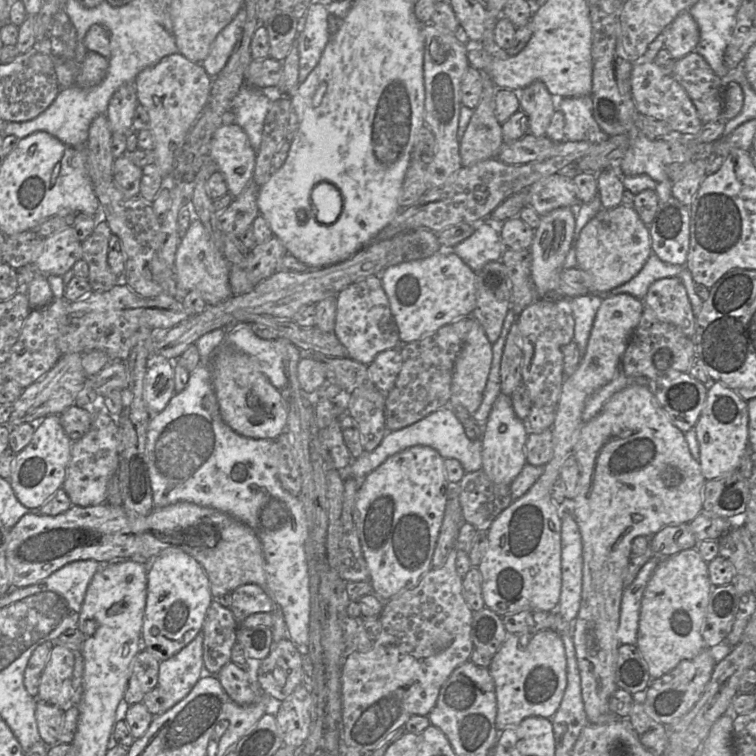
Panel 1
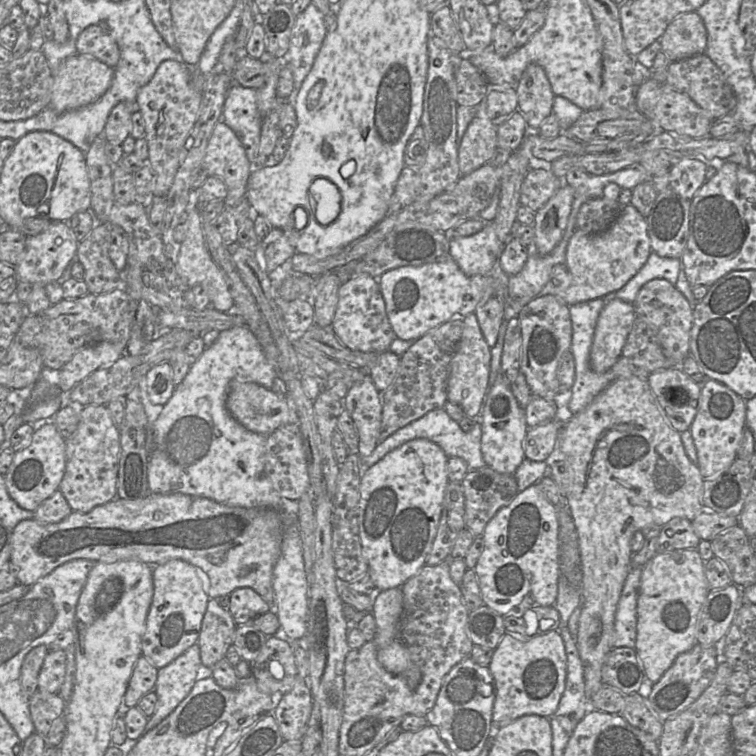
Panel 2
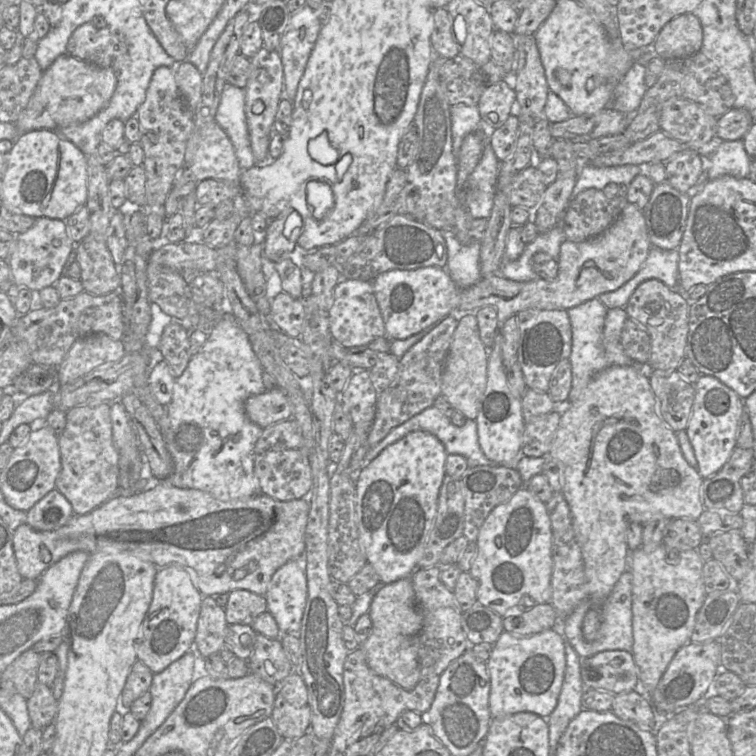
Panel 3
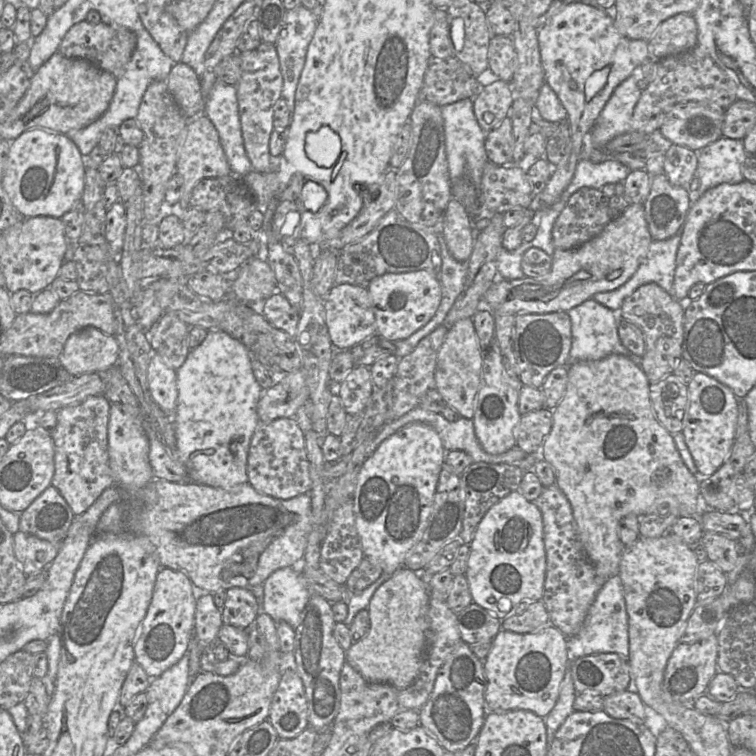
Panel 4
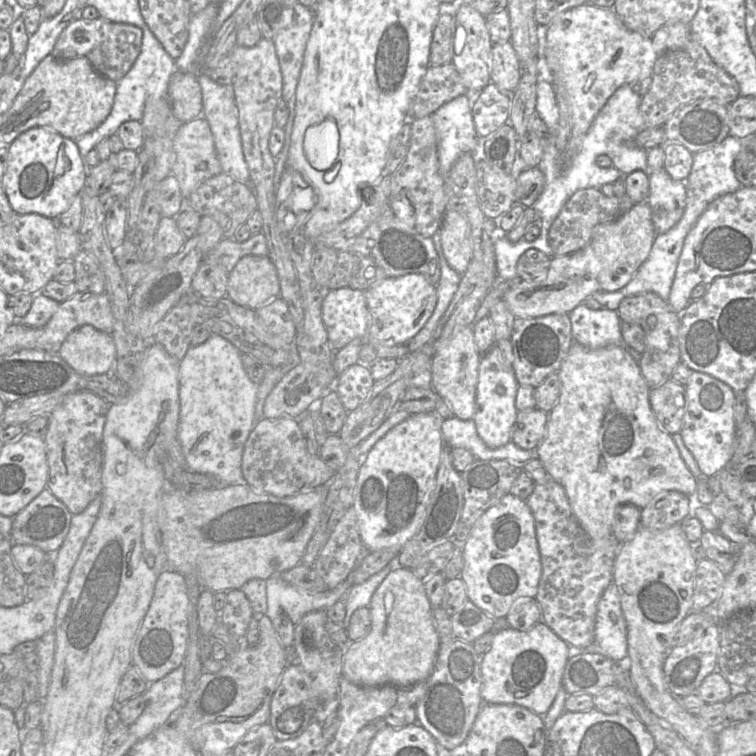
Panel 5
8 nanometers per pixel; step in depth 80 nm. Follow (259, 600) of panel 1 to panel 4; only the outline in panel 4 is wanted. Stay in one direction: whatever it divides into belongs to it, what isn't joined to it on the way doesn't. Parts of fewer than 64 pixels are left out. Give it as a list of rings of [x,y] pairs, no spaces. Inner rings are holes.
[[[246,588],[227,590],[226,601],[222,609],[225,625],[248,630],[255,624],[260,612],[263,612],[255,596]]]

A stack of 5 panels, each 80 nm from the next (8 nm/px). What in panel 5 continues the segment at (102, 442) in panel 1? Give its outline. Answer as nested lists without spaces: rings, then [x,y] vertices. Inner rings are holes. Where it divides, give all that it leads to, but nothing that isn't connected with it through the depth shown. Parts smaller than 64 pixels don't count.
[[[82,390],[66,394],[62,402],[48,415],[46,444],[49,477],[46,488],[65,504],[72,515],[83,512],[102,491],[103,448],[102,438],[110,404],[99,395]]]

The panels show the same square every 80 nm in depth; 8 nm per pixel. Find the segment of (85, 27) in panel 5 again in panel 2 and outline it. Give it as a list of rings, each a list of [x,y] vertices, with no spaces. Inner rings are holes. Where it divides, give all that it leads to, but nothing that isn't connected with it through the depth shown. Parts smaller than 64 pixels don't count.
[[[89,25],[77,37],[78,54],[91,55],[107,66],[115,68],[120,58],[119,47],[109,31]]]

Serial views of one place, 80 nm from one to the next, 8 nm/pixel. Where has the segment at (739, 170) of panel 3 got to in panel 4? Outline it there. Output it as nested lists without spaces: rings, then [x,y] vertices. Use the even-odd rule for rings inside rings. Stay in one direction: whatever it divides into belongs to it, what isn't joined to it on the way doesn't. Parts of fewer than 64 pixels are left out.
[[[722,136],[696,152],[698,164],[695,177],[687,185],[691,205],[713,187],[744,180],[742,166],[748,154],[743,140]]]

